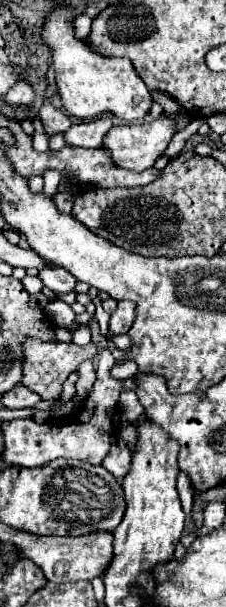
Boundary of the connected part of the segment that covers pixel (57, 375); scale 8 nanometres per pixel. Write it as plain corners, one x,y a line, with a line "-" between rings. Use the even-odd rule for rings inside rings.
25,341
25,365
23,365
23,379
21,383
35,391
43,401
57,401
61,397
61,385
69,377
69,373
77,371
81,361
95,357
95,345
89,343
85,347
79,347
75,343
59,343
59,341

